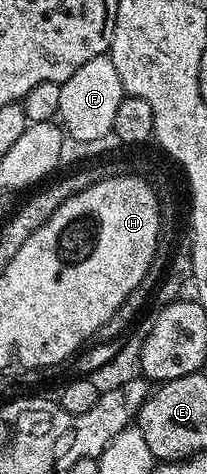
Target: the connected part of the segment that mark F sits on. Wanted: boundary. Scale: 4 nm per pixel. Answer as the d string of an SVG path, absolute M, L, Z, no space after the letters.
M108 54L95 57L87 61L59 89L59 116L60 126L64 134L69 135L77 143L97 143L106 134L112 132L115 125L115 112L126 97L123 81L119 81L119 73L115 73L115 65Z

